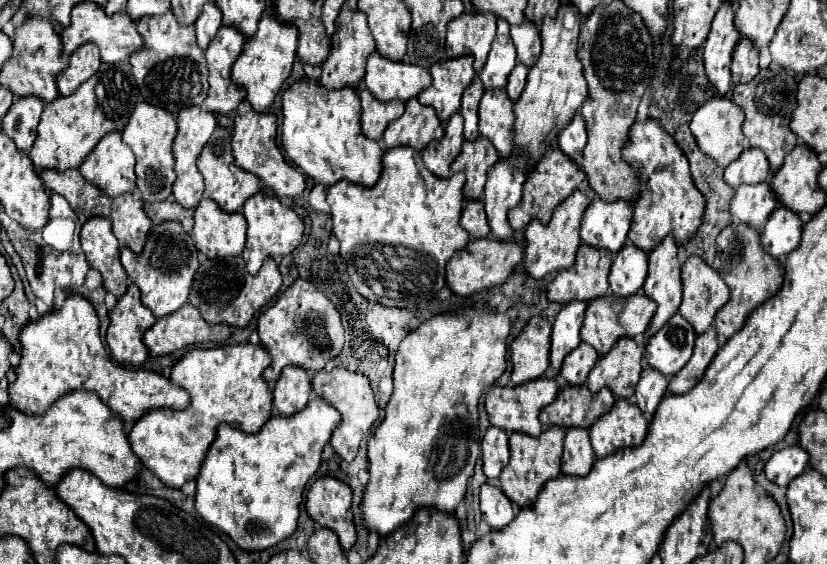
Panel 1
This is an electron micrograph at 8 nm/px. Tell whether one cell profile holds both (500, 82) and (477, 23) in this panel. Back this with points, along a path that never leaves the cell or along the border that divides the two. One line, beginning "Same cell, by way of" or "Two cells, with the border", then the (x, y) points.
Two cells, with the border (477, 74), (481, 73), (483, 66), (486, 64), (489, 52), (491, 51), (491, 46), (493, 45), (493, 40), (495, 39), (497, 33), (497, 17)

